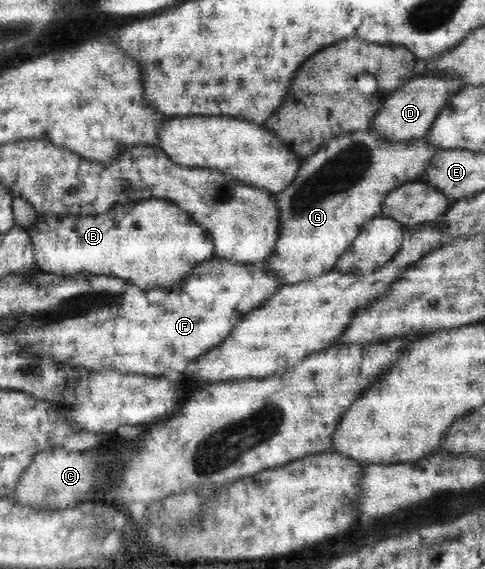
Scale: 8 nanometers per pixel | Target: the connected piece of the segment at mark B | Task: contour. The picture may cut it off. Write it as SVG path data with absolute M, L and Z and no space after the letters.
M144 198L140 201L131 201L127 203L116 204L112 211L108 210L103 214L76 214L76 215L64 215L64 217L58 217L57 215L44 215L43 213L37 214L37 224L28 230L30 238L32 238L32 246L34 246L34 256L36 256L36 265L40 266L40 269L44 272L55 273L64 276L74 276L75 273L83 273L95 276L114 276L124 281L135 285L138 289L144 289L148 291L156 287L172 287L174 284L181 282L196 266L208 259L215 257L214 244L212 244L212 238L208 239L208 233L206 228L202 229L202 226L198 225L194 218L184 211L184 209L178 208L176 204L170 202L168 199L158 198Z

